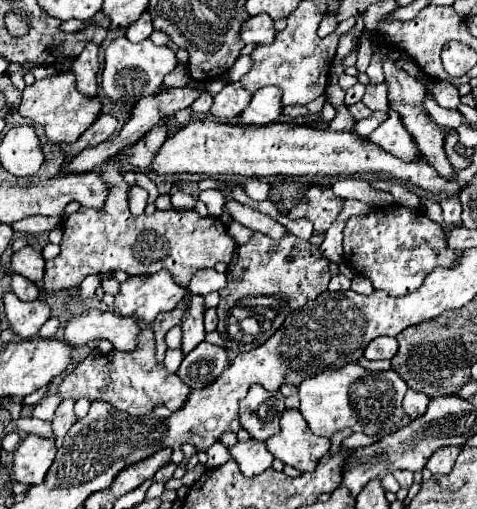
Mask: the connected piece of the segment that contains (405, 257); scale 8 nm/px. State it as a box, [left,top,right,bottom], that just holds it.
[343,204,457,296]

